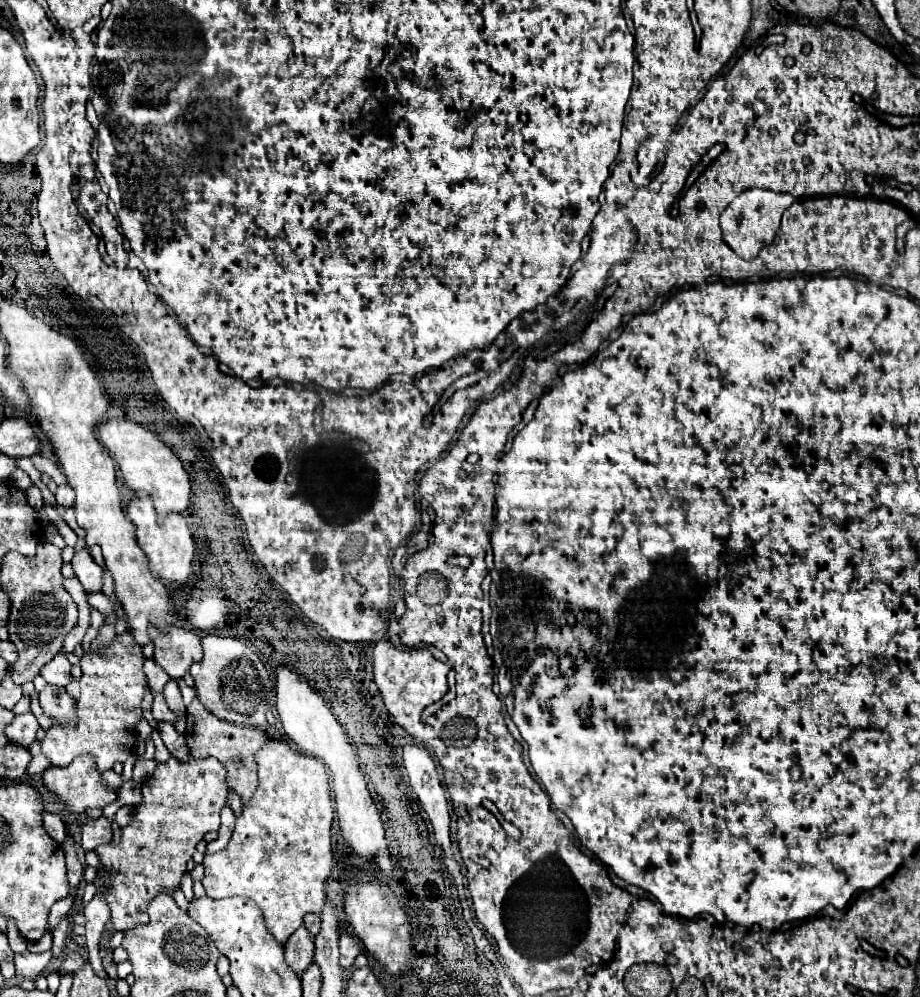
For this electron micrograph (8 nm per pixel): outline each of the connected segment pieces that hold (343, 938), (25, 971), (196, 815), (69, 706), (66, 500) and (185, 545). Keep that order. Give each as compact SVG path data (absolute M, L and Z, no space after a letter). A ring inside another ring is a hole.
M342 933L340 935L340 965L344 969L350 969L358 955L360 955L360 941L350 933Z
M24 951L24 953L16 954L13 960L16 975L26 979L36 979L44 971L50 959L52 959L52 951L46 951L46 953Z
M170 757L168 763L158 765L154 775L142 783L142 803L136 807L132 823L122 829L120 843L100 845L100 849L96 849L100 867L94 885L102 889L104 881L110 883L104 897L118 931L148 923L146 905L156 895L172 895L180 887L196 843L200 843L208 831L220 827L220 811L228 795L224 777L224 767L216 759L190 759L188 765L180 765L180 761Z
M46 685L44 691L40 693L40 705L44 713L62 725L76 721L76 707L74 701L68 697L68 693L62 687Z
M60 485L58 493L56 493L56 501L62 507L70 507L74 501L74 489L70 485Z
M150 497L146 499L134 499L128 509L128 519L136 525L136 535L138 535L138 545L140 549L146 553L148 561L150 561L150 571L164 579L164 581L172 581L172 583L186 583L186 579L192 575L192 567L194 567L194 537L188 531L186 519L174 519L174 515L168 517L158 517Z

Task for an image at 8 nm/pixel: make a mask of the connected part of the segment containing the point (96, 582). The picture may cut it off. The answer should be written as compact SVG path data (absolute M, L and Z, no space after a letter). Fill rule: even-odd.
M86 549L76 551L76 555L72 559L72 567L74 567L74 575L80 579L80 583L86 591L100 591L102 567L94 563L94 559L90 557L90 553Z

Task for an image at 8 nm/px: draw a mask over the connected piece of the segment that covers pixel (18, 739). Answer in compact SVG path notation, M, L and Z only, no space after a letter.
M28 711L28 713L22 713L22 715L14 715L12 723L6 725L4 735L8 737L8 741L12 741L16 745L30 747L34 743L34 739L36 739L38 729L40 729L40 725L38 725L34 713Z

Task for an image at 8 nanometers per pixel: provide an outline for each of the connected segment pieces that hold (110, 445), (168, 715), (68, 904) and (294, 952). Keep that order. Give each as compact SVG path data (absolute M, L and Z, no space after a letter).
M108 421L98 427L98 439L118 463L126 485L154 497L154 505L162 513L184 513L192 499L192 481L182 461L152 431L132 421Z
M162 693L154 695L154 705L152 705L152 717L160 723L160 721L168 721L168 723L176 723L178 715L166 705Z
M72 895L66 897L64 901L58 901L56 905L52 905L52 911L50 911L50 919L48 919L48 929L54 931L58 927L58 923L70 913L72 909Z
M304 925L288 937L284 949L290 967L308 967L314 961L314 939Z

